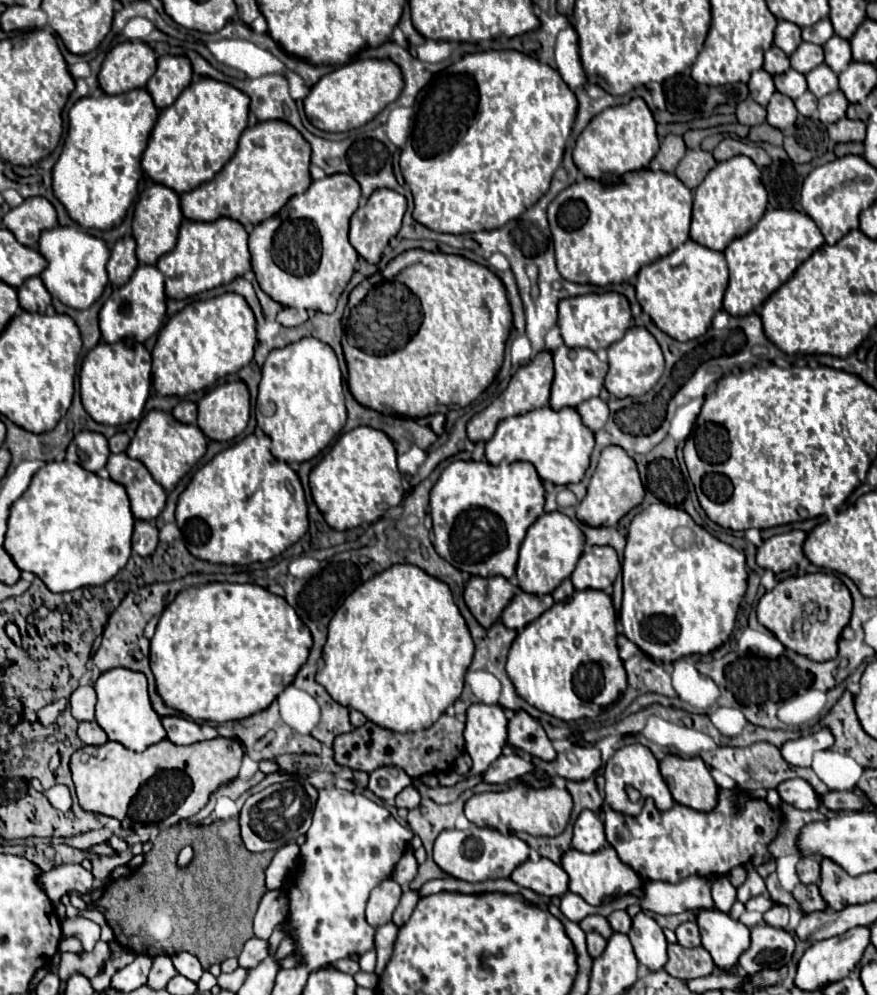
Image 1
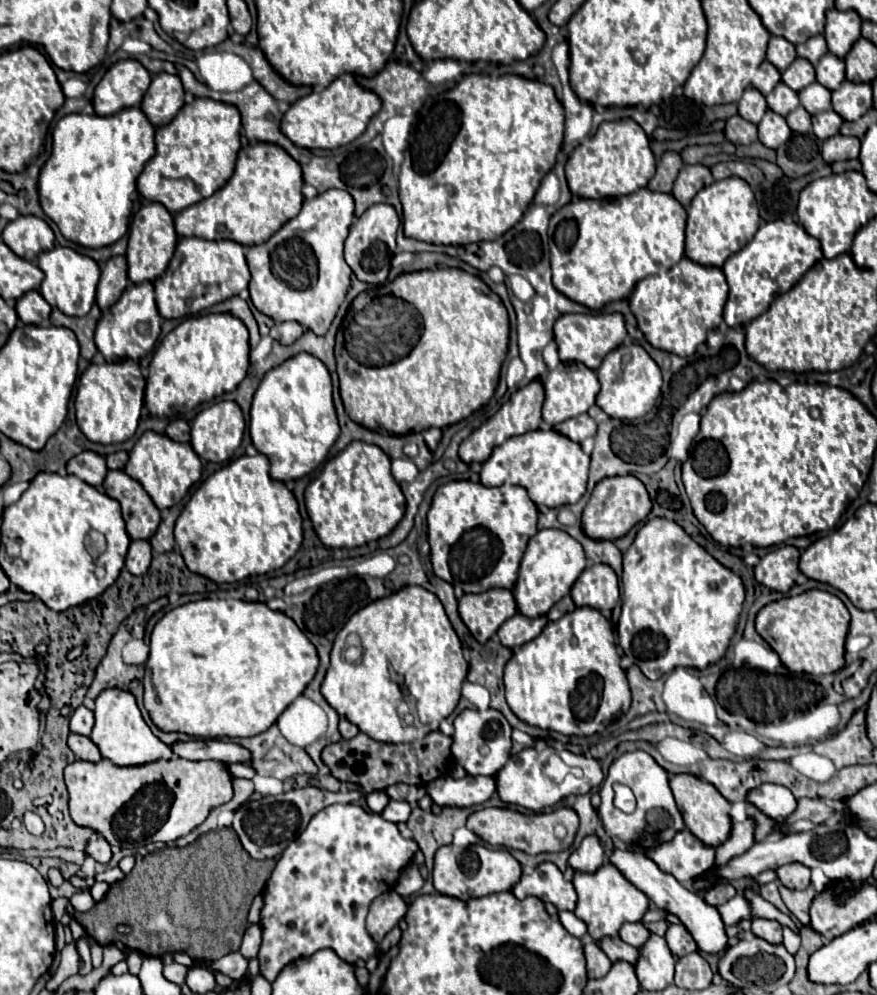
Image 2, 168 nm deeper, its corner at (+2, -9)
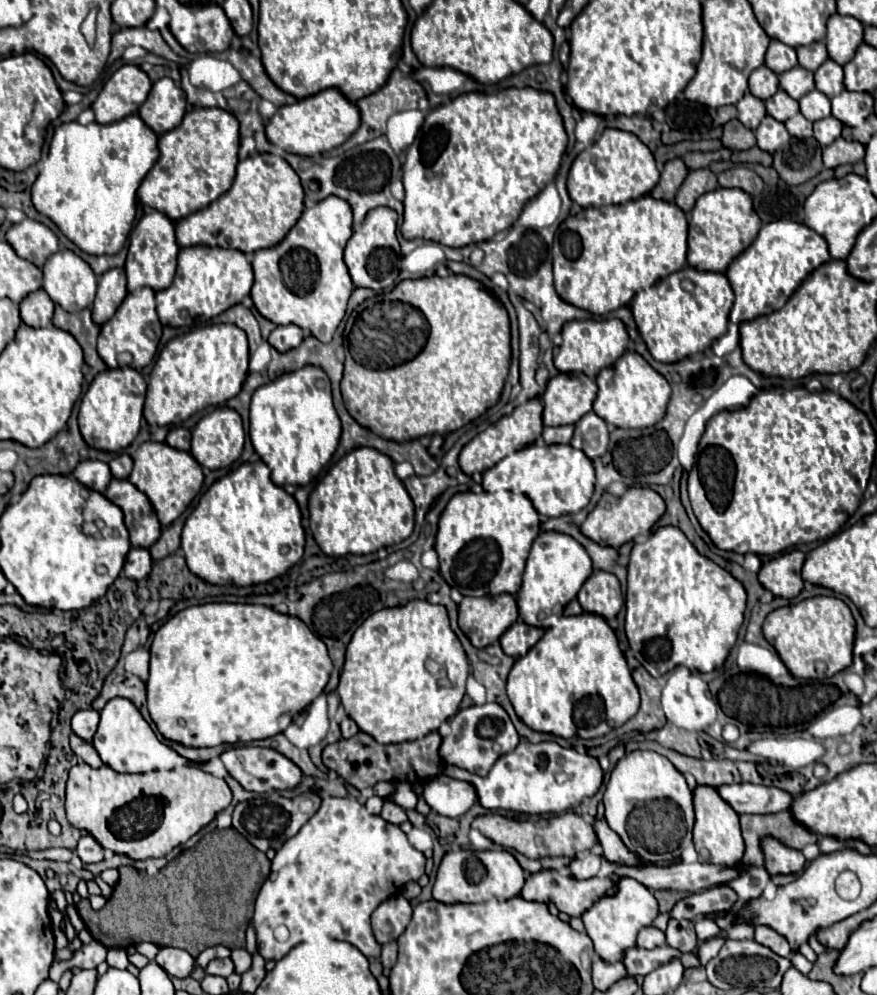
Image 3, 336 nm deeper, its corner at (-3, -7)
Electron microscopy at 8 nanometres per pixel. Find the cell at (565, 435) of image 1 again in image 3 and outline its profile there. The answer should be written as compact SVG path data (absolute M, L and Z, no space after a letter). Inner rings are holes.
M528 444L508 454L482 476L482 488L486 492L524 492L532 500L534 508L544 516L562 516L582 510L592 498L594 482L596 474L592 460L570 444Z

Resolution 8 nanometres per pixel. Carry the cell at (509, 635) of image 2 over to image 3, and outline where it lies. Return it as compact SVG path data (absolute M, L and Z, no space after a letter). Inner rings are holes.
M516 620L500 638L502 650L514 658L524 656L540 638L544 636L544 628L536 628L526 624L524 620Z

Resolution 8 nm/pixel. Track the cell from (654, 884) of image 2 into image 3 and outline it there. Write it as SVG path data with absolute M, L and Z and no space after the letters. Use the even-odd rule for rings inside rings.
M596 820L594 830L604 848L604 858L608 862L614 862L618 866L642 866L640 856L636 852L630 852L624 846L624 842L618 838L618 834L614 830L610 830L610 826L604 820Z

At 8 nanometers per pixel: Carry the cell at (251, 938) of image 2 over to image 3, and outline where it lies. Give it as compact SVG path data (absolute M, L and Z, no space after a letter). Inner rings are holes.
M232 950L232 960L236 964L236 974L242 974L250 968L252 954L248 950Z

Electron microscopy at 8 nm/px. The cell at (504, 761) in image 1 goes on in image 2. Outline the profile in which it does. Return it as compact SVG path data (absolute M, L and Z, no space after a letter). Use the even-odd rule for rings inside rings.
M441 776L433 780L433 784L427 784L427 794L439 806L469 808L489 800L495 794L495 778L465 776L455 780L451 776Z

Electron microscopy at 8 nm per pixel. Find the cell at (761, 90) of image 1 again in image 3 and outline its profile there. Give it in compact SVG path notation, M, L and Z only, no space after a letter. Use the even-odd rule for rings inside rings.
M746 92L742 96L742 100L736 104L738 108L738 120L750 128L750 130L756 130L758 124L762 122L762 118L766 116L766 106L764 106L764 100L752 96L750 92Z

